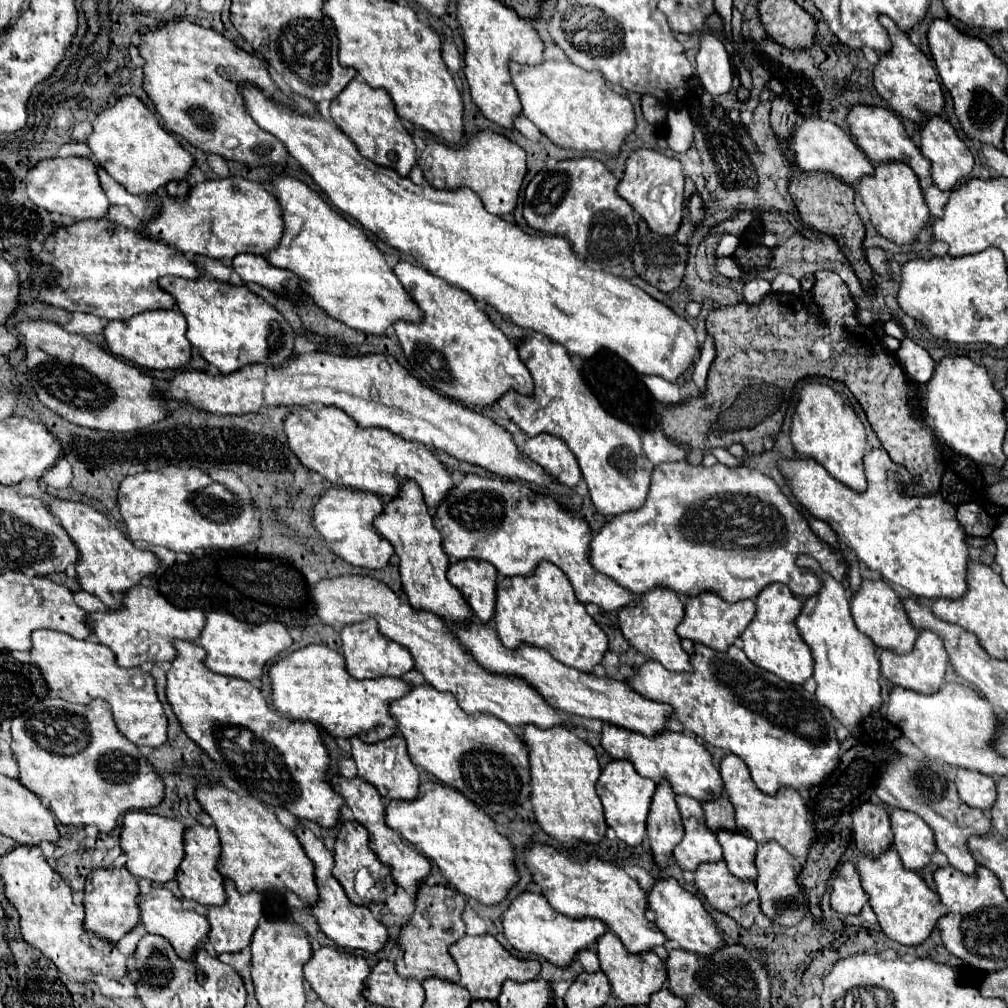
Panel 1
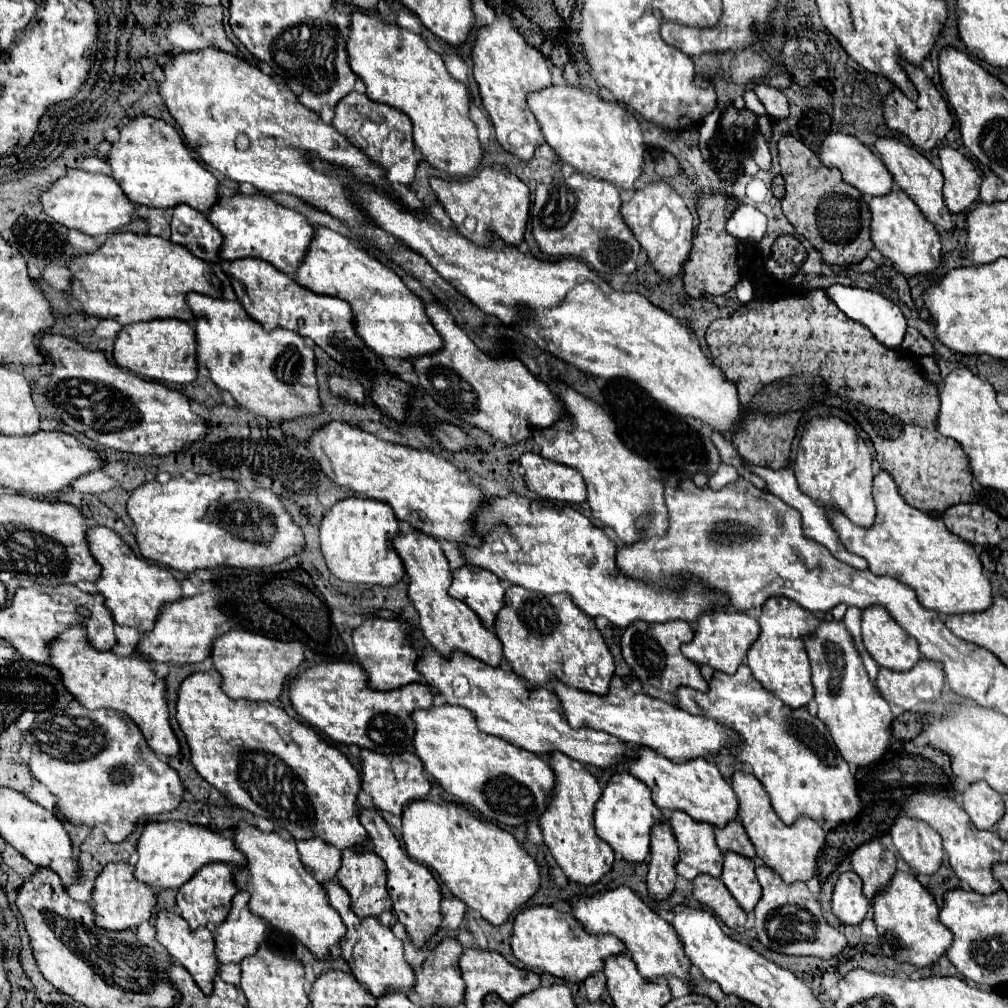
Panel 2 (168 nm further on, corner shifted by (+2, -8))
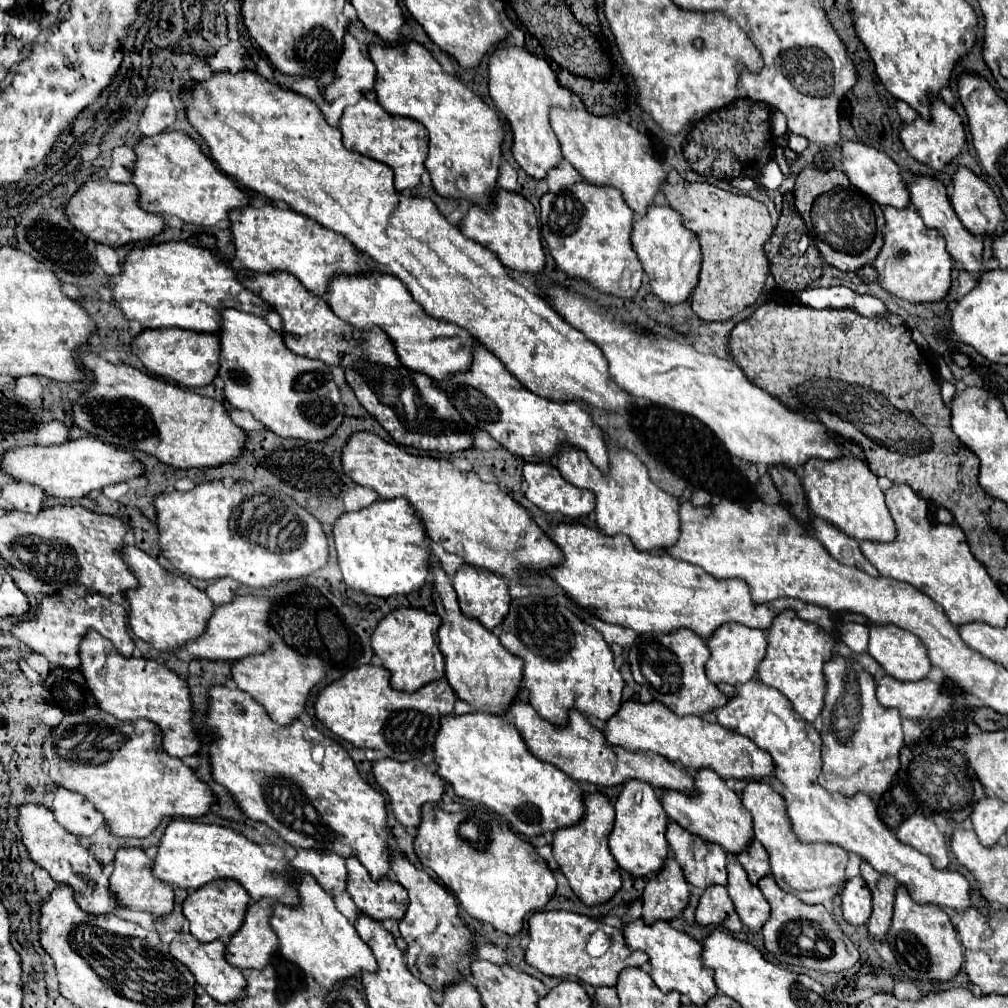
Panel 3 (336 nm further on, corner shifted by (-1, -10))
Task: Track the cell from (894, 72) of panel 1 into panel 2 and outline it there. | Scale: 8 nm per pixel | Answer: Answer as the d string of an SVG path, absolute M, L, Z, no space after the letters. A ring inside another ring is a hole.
M903 62L903 66L905 66L911 82L915 84L917 92L919 92L919 98L917 100L909 100L903 92L893 88L893 92L889 96L885 96L885 102L883 102L885 122L887 122L887 126L891 130L905 134L917 148L933 150L947 136L947 132L953 128L953 116L951 116L951 112L947 108L947 102L939 94L939 90L933 86L933 82L925 76L925 72L921 68L909 66L905 62Z

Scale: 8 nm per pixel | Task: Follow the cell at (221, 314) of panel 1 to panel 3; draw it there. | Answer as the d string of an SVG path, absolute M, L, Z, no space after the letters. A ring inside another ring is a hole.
M224 310L220 328L220 370L226 400L252 412L268 430L278 436L318 442L328 438L342 422L344 404L328 366L314 358L294 354L284 346L280 334L264 318L240 310Z

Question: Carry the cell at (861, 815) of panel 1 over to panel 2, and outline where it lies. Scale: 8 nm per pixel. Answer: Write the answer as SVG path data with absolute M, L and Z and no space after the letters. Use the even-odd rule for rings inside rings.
M873 840L869 844L861 844L851 854L851 866L863 880L865 898L873 900L881 890L885 890L885 886L897 872L897 858L893 852Z

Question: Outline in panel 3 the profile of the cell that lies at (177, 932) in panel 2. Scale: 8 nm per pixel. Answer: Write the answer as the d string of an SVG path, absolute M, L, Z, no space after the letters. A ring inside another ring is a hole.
M178 932L176 938L170 942L170 954L186 964L190 972L194 974L196 982L216 1000L216 1002L236 1002L244 998L244 974L240 968L230 966L224 960L224 942L222 940L212 940L212 942L196 942L196 938L188 932Z

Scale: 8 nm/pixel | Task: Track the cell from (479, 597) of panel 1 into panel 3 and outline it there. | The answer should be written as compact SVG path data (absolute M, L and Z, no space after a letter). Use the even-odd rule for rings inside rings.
M464 564L452 576L452 586L458 594L458 604L462 612L492 630L508 614L510 594L506 582L484 572L486 570L482 568Z

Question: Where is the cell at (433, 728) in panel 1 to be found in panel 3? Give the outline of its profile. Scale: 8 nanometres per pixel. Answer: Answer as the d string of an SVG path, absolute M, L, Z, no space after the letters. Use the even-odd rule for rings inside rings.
M486 712L444 716L434 742L434 758L438 776L452 784L456 796L488 806L518 834L540 836L582 818L578 784L556 766L532 756L518 730L502 716Z

